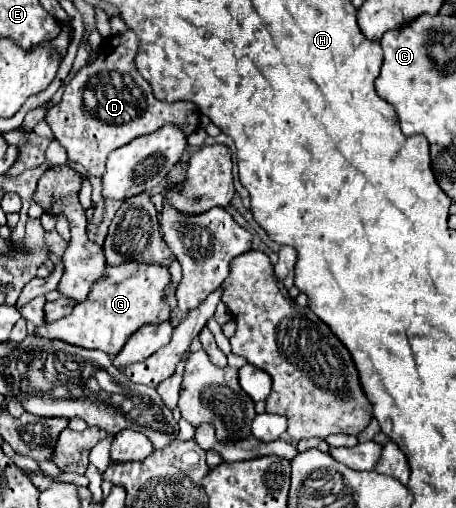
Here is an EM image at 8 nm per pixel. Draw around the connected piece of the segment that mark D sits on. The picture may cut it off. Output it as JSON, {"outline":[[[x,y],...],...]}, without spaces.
{"outline":[[[130,30],[106,38],[94,62],[76,72],[64,90],[62,102],[46,114],[46,122],[56,140],[66,148],[68,160],[82,164],[92,176],[104,174],[106,158],[112,150],[168,122],[174,122],[186,134],[192,134],[200,126],[200,112],[192,102],[160,102],[154,98],[150,84],[134,68],[136,50],[138,38]]]}

